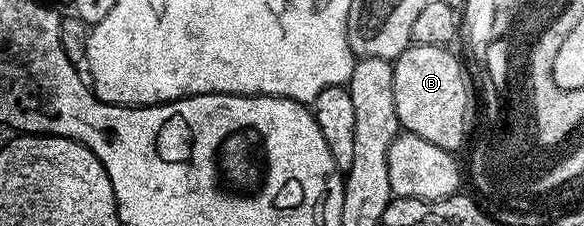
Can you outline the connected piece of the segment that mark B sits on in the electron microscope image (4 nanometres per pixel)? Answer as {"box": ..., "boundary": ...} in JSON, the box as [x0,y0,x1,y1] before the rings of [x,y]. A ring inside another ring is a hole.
{"box":[393,43,467,153],"boundary":[[[416,43],[405,48],[393,63],[393,101],[397,105],[397,117],[403,131],[417,137],[425,137],[432,145],[452,153],[467,139],[467,75],[463,63],[447,47]]]}

